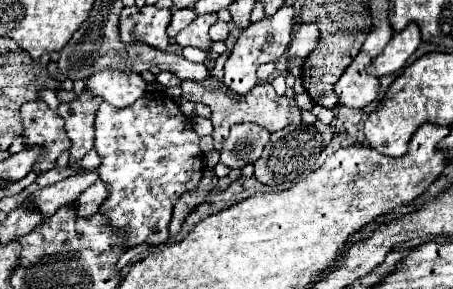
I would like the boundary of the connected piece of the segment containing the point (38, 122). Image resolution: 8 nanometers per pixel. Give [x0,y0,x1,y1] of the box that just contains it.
[22,101,70,175]

